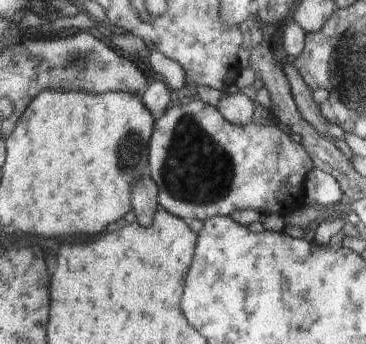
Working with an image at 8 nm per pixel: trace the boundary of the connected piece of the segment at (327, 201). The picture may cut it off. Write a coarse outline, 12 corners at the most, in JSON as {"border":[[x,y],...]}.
{"border":[[315,166],[305,176],[306,204],[337,205],[344,194],[331,173]]}

